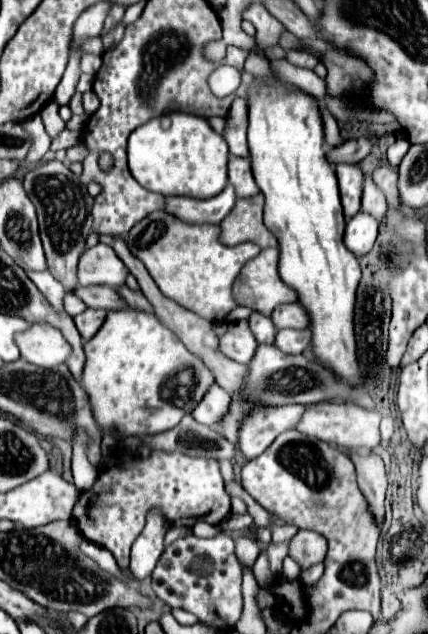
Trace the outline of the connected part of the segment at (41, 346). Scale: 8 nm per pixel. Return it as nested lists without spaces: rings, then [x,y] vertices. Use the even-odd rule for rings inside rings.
[[[34,323],[28,331],[18,333],[16,345],[28,363],[40,365],[42,369],[66,363],[72,353],[62,333],[48,323]]]

